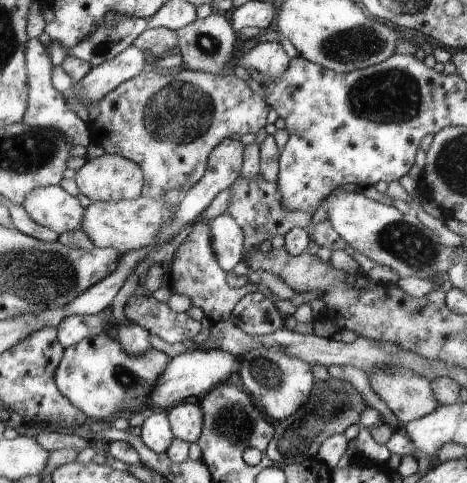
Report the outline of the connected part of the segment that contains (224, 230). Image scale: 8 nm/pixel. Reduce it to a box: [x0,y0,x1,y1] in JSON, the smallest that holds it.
[210,212,245,272]

